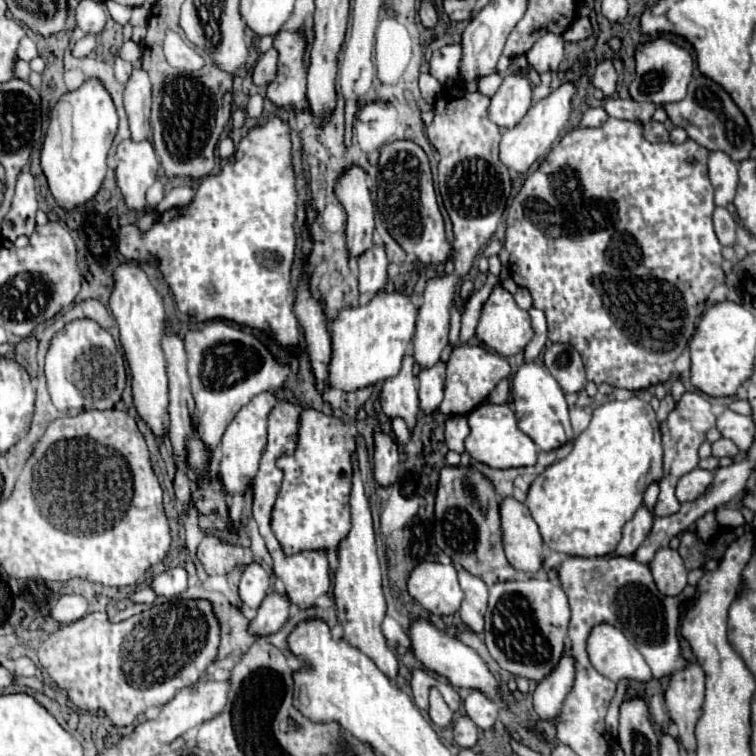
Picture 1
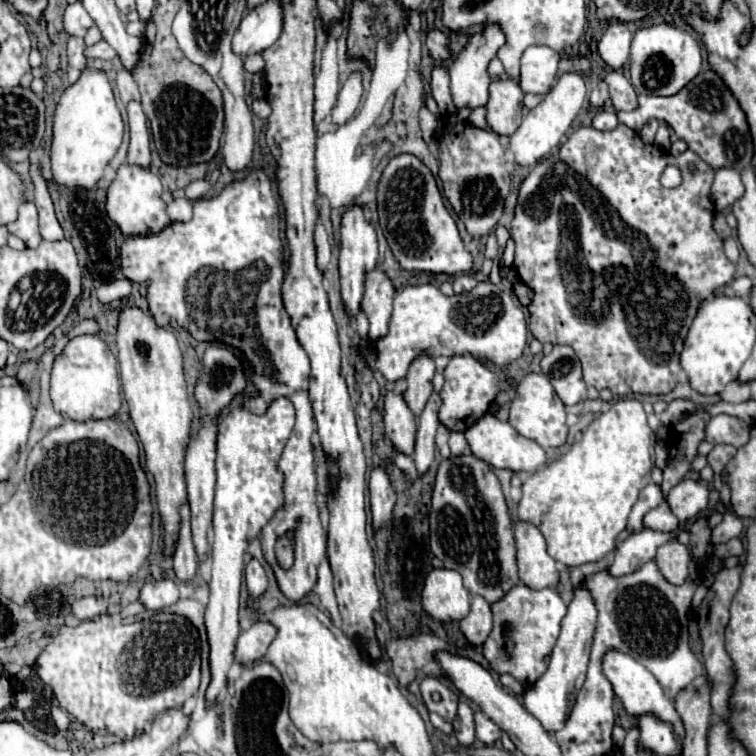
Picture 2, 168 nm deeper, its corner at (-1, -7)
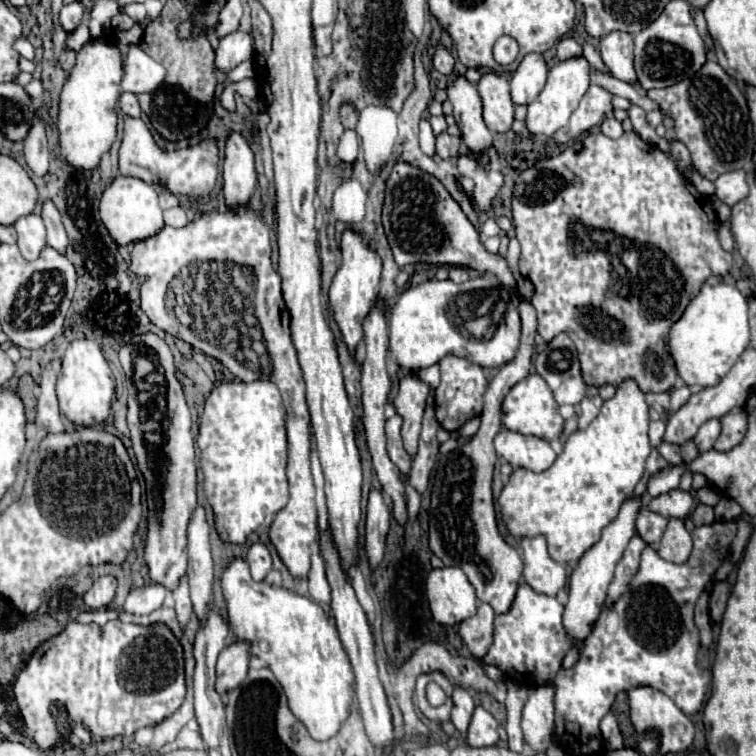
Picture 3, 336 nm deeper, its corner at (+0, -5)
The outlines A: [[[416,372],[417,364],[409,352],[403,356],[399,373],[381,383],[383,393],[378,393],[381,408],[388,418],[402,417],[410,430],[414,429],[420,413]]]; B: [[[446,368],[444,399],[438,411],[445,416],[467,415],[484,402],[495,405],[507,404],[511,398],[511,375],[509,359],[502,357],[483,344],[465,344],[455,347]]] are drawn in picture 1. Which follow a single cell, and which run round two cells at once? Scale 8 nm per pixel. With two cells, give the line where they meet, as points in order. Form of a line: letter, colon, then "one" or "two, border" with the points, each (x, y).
A: one
B: two, border (510, 379), (504, 377), (489, 393), (486, 400)

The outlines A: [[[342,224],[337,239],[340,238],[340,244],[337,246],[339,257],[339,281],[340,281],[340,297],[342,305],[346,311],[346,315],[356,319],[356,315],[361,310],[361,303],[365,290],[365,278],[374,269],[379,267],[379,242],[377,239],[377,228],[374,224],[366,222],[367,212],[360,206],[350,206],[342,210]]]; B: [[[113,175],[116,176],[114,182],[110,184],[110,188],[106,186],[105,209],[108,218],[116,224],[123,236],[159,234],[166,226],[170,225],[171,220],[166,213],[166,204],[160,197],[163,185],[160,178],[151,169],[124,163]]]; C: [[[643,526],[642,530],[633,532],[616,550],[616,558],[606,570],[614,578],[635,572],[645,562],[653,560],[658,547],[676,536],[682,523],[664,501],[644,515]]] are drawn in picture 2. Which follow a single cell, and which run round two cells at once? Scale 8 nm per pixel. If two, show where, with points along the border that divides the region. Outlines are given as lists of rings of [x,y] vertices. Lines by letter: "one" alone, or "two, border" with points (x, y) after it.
A: one
B: one
C: two, border (644, 528), (647, 527), (656, 531), (676, 531)

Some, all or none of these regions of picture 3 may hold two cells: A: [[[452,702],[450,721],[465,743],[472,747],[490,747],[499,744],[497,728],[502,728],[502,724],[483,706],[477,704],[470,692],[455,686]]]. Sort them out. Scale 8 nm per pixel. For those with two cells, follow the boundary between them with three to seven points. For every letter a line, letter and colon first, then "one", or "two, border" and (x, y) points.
A: two, border (477, 704), (472, 711), (464, 739)

